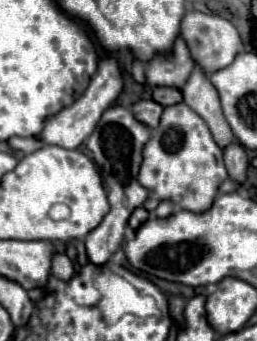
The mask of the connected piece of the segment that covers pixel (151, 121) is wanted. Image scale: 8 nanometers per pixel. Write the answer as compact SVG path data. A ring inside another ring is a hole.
M139 100L133 104L133 116L139 122L145 122L145 126L149 128L157 128L161 112L163 112L163 106L153 100Z

